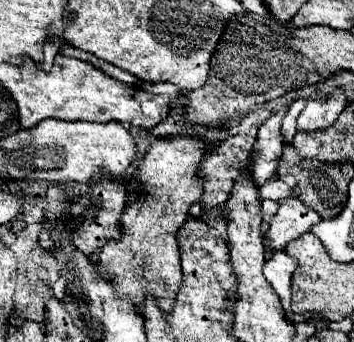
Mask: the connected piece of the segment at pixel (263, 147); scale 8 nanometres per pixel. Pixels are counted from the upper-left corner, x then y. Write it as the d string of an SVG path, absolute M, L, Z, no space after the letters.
M289 105L272 113L272 117L258 131L252 159L252 171L256 173L258 187L268 181L268 177L276 175L276 167L282 155L281 125L288 109Z

